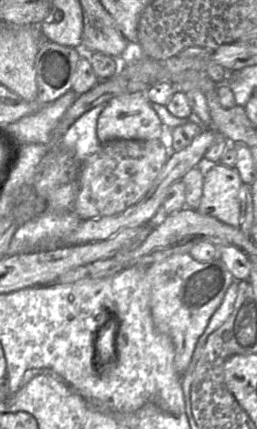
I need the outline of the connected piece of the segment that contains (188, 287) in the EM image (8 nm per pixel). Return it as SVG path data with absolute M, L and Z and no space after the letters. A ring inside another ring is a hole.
M189 253L173 254L147 266L146 276L151 290L150 308L153 322L160 332L172 340L175 369L182 376L191 361L198 339L235 278L221 259L199 262Z

